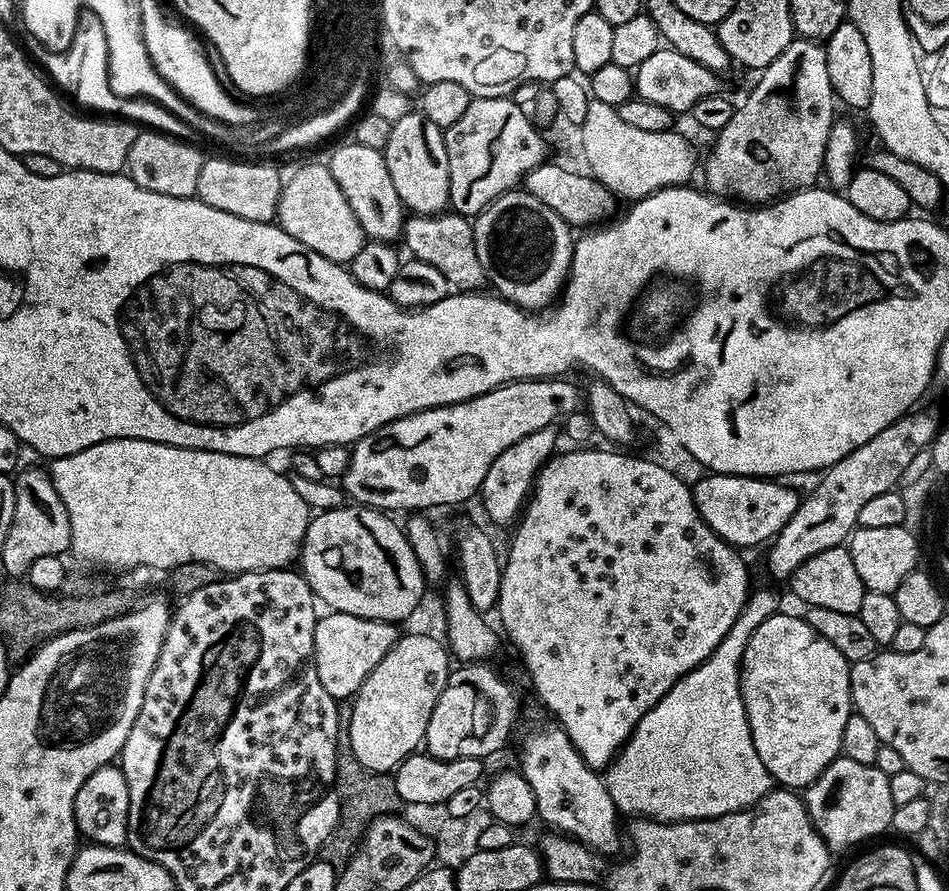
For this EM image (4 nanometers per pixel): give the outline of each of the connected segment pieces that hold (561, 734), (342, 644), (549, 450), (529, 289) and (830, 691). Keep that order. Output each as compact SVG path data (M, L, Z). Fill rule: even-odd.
M555 722L536 724L533 728L525 730L524 737L520 740L520 764L518 764L518 770L526 778L526 782L530 782L530 790L534 790L536 815L541 821L544 819L552 827L549 829L582 842L593 852L609 854L608 852L619 850L620 836L622 840L621 817L618 815L614 802L610 798L605 777L584 761L559 724Z
M329 611L327 615L317 619L314 630L318 678L322 678L326 694L330 694L337 702L344 702L355 697L364 679L374 670L374 666L378 666L378 662L382 662L382 658L386 658L402 632L396 629L399 627L395 623L386 620L367 620L354 614L334 611Z
M555 427L534 430L534 434L526 434L526 438L518 438L518 442L514 442L514 446L502 450L502 454L498 454L498 458L494 458L490 470L486 470L486 478L478 493L478 500L484 503L485 514L494 523L510 523L509 525L511 525L521 515L522 509L533 491L537 474L557 451L556 432Z
M513 190L503 192L494 202L490 202L481 212L472 220L472 233L474 234L474 250L478 250L478 262L482 266L484 275L489 285L493 284L495 291L504 299L509 300L511 304L516 304L519 308L529 310L544 310L549 307L561 295L562 289L568 279L568 271L572 265L572 245L574 243L573 229L569 223L554 212L550 207L543 205L538 198L526 192L525 190Z
M777 614L766 618L754 638L746 646L744 661L740 663L740 693L746 706L746 718L750 722L750 734L754 738L754 750L762 758L777 785L789 790L804 790L841 755L842 730L854 714L848 661L815 632L807 619Z

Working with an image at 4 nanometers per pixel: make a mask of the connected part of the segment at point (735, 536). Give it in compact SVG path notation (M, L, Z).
M714 472L704 474L697 484L692 488L692 497L696 503L696 509L700 511L700 516L716 534L718 534L726 543L732 545L737 550L752 548L755 544L761 546L767 545L794 518L794 510L798 510L802 496L796 493L794 489L787 488L787 483L781 482L776 478L761 478L759 476L731 476Z

